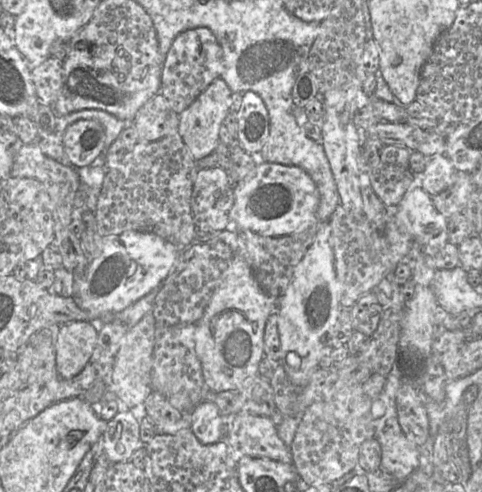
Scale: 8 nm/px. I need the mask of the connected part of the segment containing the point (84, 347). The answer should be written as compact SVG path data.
M72 321L60 325L55 344L55 364L60 378L78 375L92 355L98 326L90 321Z

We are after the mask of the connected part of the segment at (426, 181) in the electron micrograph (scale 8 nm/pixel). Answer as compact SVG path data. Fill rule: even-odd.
M444 154L425 157L425 169L421 173L420 185L430 196L434 196L450 186L455 170Z

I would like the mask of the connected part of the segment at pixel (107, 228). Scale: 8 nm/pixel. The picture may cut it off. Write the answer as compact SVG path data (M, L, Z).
M179 132L158 141L138 142L122 160L106 171L94 212L101 236L119 235L126 231L150 231L173 243L180 252L194 242L195 223L191 211L192 190L199 168Z

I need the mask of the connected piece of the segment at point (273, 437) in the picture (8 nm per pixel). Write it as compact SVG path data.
M249 412L234 414L226 442L236 461L242 457L254 457L293 463L290 447L278 436L277 426L270 417Z

